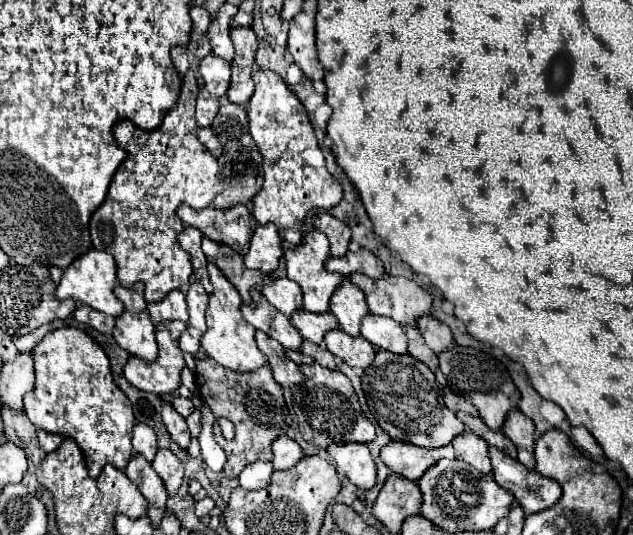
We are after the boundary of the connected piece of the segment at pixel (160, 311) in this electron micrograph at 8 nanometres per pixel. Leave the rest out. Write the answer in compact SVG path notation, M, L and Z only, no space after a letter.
M171 291L161 303L151 303L147 309L149 309L151 321L155 325L159 325L163 321L177 321L177 319L187 323L187 319L189 319L185 295L181 291Z

